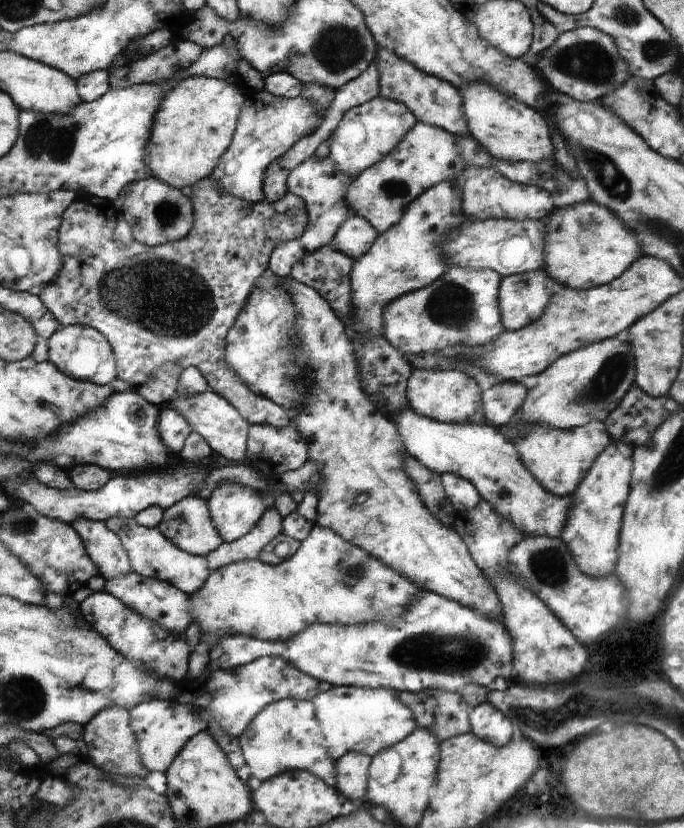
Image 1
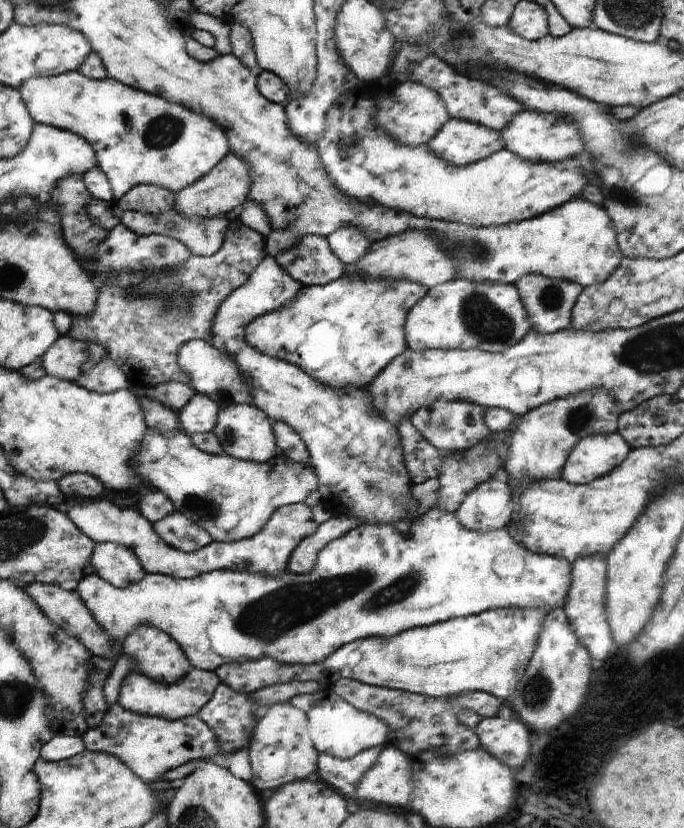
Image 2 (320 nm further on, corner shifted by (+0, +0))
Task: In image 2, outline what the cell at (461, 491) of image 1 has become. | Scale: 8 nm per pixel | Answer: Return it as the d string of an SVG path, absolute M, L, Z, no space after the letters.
M501 476L481 483L457 510L457 521L466 530L488 533L506 529L517 508L513 490Z

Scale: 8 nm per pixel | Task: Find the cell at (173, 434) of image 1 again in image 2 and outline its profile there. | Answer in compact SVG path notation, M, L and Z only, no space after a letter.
M196 392L179 412L180 430L189 436L210 432L217 426L219 406L208 395Z

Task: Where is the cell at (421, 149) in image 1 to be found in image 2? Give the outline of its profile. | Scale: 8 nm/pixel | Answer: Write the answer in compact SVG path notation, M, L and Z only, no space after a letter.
M450 118L428 146L446 162L458 166L478 162L504 148L499 131L457 118Z

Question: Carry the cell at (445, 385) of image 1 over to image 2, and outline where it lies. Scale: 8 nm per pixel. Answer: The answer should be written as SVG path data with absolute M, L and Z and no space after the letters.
M442 398L422 406L409 418L410 422L437 449L445 454L472 449L480 441L485 441L493 432L484 424L484 412L487 408L466 401L448 401Z

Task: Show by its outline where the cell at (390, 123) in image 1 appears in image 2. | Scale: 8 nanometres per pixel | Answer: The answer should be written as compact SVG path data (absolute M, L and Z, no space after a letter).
M410 80L394 87L391 94L382 98L376 106L378 128L384 129L393 139L413 147L428 145L452 118L443 98L434 89Z

